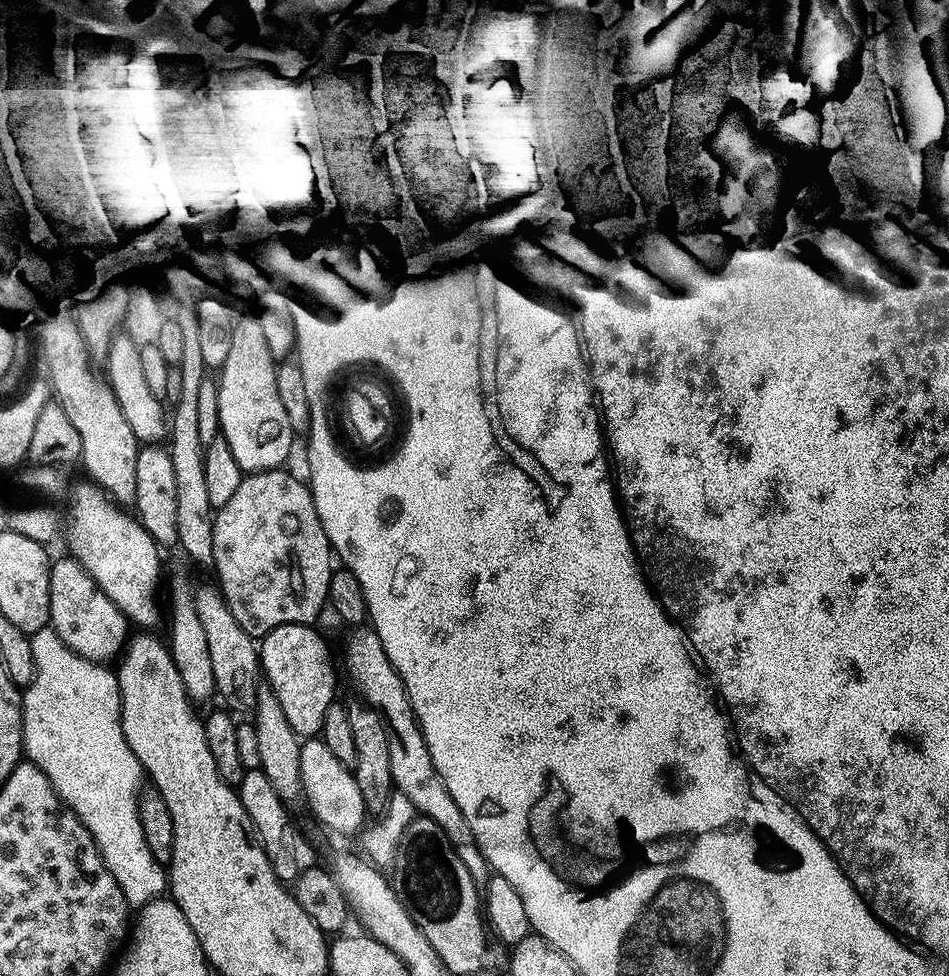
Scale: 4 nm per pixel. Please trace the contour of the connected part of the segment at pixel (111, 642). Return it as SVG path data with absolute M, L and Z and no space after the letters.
M53 559L50 564L50 626L59 634L62 642L66 642L66 646L70 646L70 650L77 652L82 658L97 662L115 661L123 653L125 643L129 639L129 620L120 613L114 602L110 602L110 598L106 598L103 590L88 577L88 573L77 560L63 559Z

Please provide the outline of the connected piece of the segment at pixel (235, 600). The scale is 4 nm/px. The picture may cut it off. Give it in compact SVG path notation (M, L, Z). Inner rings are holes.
M278 467L271 468L265 472L247 473L241 479L238 490L234 490L234 495L230 497L230 502L226 502L226 506L215 509L212 522L214 526L214 554L212 555L211 567L216 568L217 581L215 580L215 583L218 585L220 593L224 596L224 601L230 606L230 614L234 614L234 622L238 622L238 626L242 626L242 630L246 630L246 634L250 634L253 638L263 638L266 634L270 634L270 630L287 624L315 625L317 623L316 619L320 616L320 611L325 611L328 602L328 591L330 590L330 578L334 571L332 543L328 541L326 530L318 518L318 510L314 506L312 489L301 477L300 481L298 477L291 476L290 473L284 471L288 470Z

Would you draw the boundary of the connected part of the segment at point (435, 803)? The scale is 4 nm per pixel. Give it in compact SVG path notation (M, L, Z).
M356 626L349 632L352 633L344 644L344 664L348 667L348 676L352 679L353 686L360 691L359 699L379 714L389 736L392 737L390 770L395 791L405 796L419 815L428 816L434 822L438 822L438 826L442 826L458 858L462 858L462 866L470 870L470 878L474 878L477 886L487 884L490 869L486 858L476 845L476 839L462 810L458 810L454 798L450 798L450 790L446 790L442 778L436 773L436 767L430 758L430 750L426 746L420 724L410 706L410 698L406 694L402 678L394 670L390 658L386 658L386 650L382 650L378 634L368 626Z

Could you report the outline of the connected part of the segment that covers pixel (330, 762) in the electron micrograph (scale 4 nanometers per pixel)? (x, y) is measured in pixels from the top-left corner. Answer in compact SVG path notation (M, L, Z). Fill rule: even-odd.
M308 738L300 745L302 758L302 786L303 799L308 800L312 812L332 832L341 832L348 836L351 832L359 833L365 827L364 816L366 809L362 790L358 790L358 782L351 768L342 766L338 758L326 746L326 742L319 738Z

